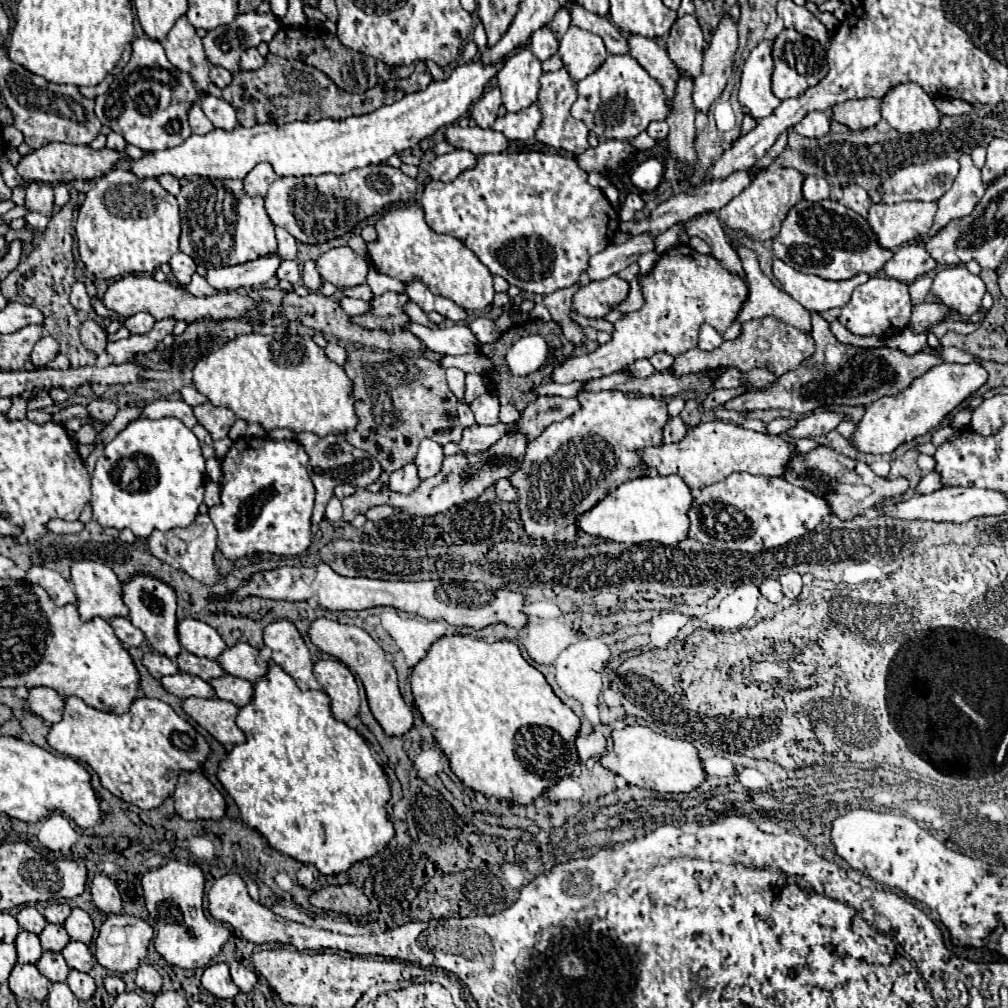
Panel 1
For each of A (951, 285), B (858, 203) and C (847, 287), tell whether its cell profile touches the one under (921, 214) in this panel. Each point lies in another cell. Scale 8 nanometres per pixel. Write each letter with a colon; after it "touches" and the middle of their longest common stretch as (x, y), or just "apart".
A: apart
B: touches (869, 209)
C: apart

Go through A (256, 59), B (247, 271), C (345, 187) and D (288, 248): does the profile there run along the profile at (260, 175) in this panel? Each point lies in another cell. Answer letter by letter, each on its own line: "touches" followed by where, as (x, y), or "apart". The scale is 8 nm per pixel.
A: apart
B: apart
C: touches (270, 186)
D: apart

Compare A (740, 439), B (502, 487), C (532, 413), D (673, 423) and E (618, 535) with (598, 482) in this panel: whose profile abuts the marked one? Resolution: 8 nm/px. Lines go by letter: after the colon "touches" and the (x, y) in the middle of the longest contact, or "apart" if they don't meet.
A: touches (643, 449)
B: touches (514, 487)
C: touches (559, 420)
D: touches (663, 429)
E: touches (601, 500)

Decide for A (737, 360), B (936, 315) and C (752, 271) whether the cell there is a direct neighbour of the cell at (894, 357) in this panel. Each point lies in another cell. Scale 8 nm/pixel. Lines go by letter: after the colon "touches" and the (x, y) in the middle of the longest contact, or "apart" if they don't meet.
A: touches (805, 359)
B: apart
C: touches (810, 323)

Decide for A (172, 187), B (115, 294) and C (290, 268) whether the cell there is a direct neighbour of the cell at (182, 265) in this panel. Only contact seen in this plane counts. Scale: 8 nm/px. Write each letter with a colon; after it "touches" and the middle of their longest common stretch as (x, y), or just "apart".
A: apart
B: touches (177, 283)
C: apart

